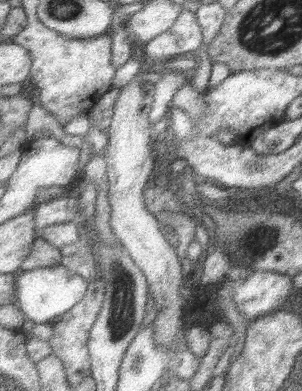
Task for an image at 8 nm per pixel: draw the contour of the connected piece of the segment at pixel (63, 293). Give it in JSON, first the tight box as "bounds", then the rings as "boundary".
{"bounds":[16,265,92,325],"boundary":[[[64,265],[38,267],[38,269],[32,269],[32,271],[22,271],[20,279],[16,283],[20,307],[22,307],[24,315],[28,317],[28,321],[32,321],[36,325],[38,323],[52,323],[60,315],[76,309],[76,305],[80,305],[80,301],[84,301],[90,285],[92,285],[90,279],[82,277],[80,273],[76,273],[76,271],[72,271]]]}

